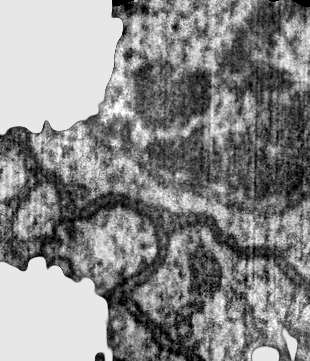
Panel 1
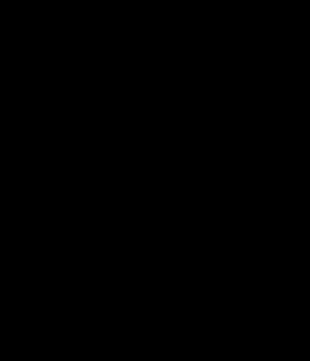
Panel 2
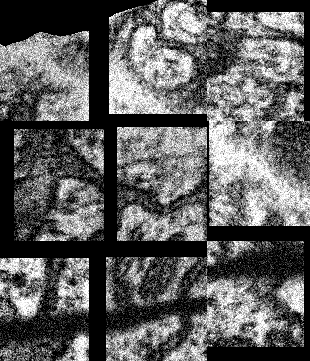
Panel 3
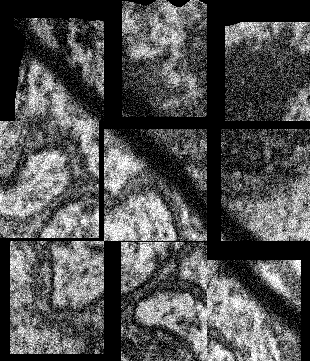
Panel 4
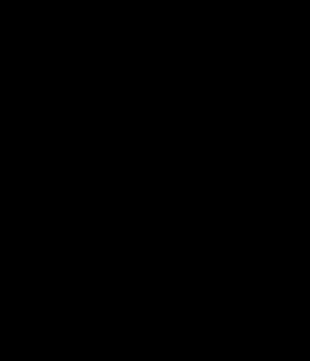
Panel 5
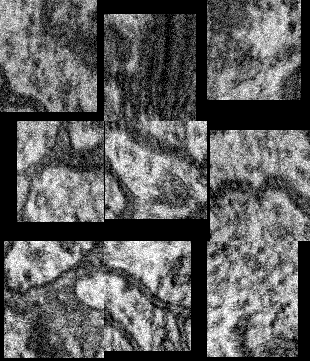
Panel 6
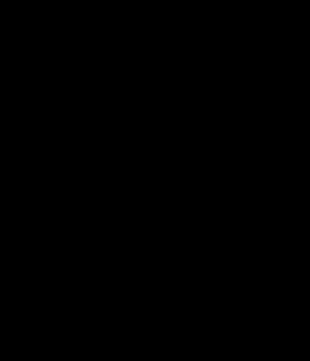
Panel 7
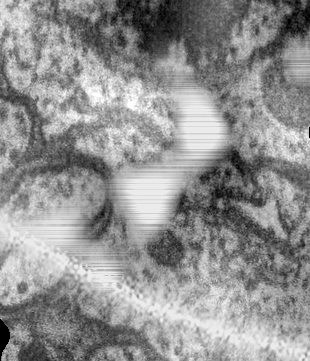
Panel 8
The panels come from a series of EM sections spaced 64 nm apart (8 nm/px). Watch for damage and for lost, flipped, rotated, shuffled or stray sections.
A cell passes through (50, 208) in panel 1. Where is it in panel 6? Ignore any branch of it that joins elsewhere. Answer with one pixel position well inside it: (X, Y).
(23, 139)

